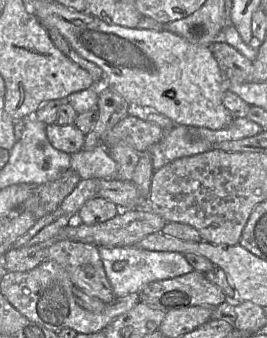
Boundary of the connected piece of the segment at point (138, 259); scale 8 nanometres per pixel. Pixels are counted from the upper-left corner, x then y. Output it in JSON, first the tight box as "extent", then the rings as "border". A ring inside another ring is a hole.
{"extent":[99,246,194,298],"border":[[[136,246],[101,247],[99,256],[116,298],[138,293],[147,284],[154,281],[172,279],[194,270],[184,254],[179,252],[149,251]]]}

